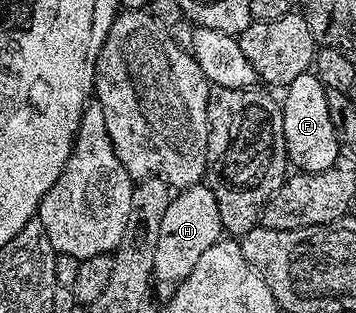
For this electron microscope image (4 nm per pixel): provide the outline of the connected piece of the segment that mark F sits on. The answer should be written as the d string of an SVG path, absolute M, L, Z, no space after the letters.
M316 73L295 76L291 84L284 87L281 115L283 116L283 140L285 152L290 163L298 171L314 174L334 169L338 165L337 141L335 128L331 128L331 112L327 112L325 85L318 80Z

